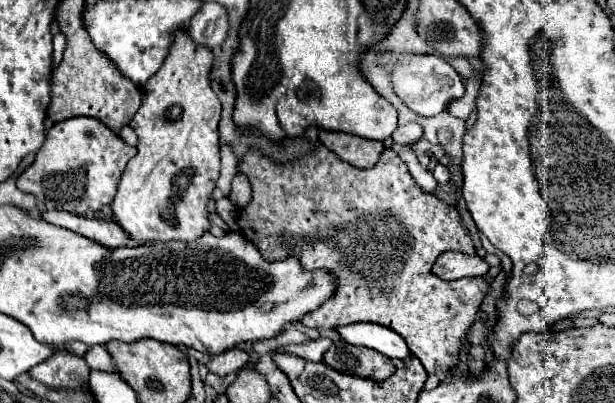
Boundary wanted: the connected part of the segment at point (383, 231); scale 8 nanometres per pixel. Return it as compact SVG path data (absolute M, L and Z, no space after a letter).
M318 145L308 155L290 163L278 163L252 147L240 161L238 173L246 175L252 185L250 203L244 209L238 209L238 227L240 233L254 243L260 255L270 263L296 255L306 271L322 269L336 279L332 299L304 315L304 327L336 329L352 323L378 323L390 327L406 341L428 375L436 375L440 381L450 381L452 369L460 363L460 349L490 287L484 277L442 281L432 273L434 261L444 251L476 255L472 237L454 205L448 205L418 187L406 169L406 163L392 149L384 149L374 167L356 169L338 159L324 145Z

